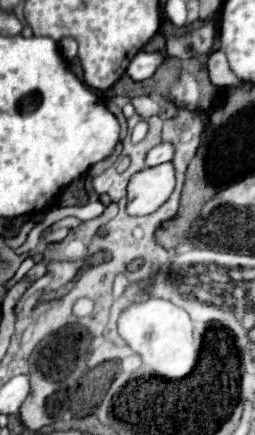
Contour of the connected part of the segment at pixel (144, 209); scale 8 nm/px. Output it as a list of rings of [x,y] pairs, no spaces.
[[[170,162],[144,168],[132,174],[128,182],[128,206],[130,216],[142,216],[158,210],[170,192],[174,190],[174,168]]]

